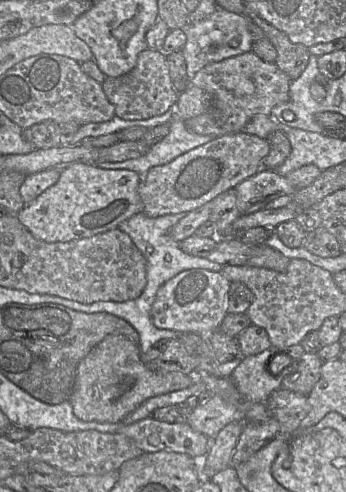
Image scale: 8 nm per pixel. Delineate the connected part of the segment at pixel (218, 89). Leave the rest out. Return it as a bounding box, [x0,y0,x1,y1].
[184,50,291,136]

